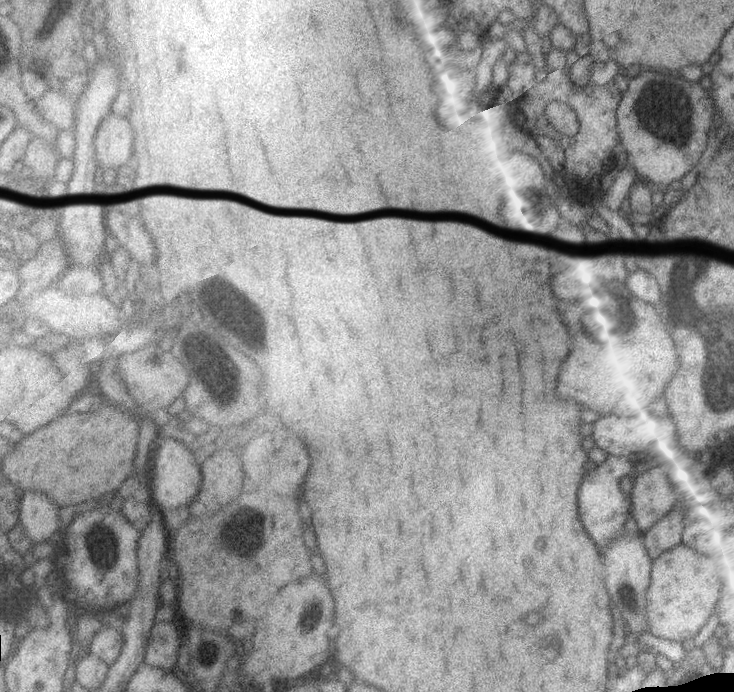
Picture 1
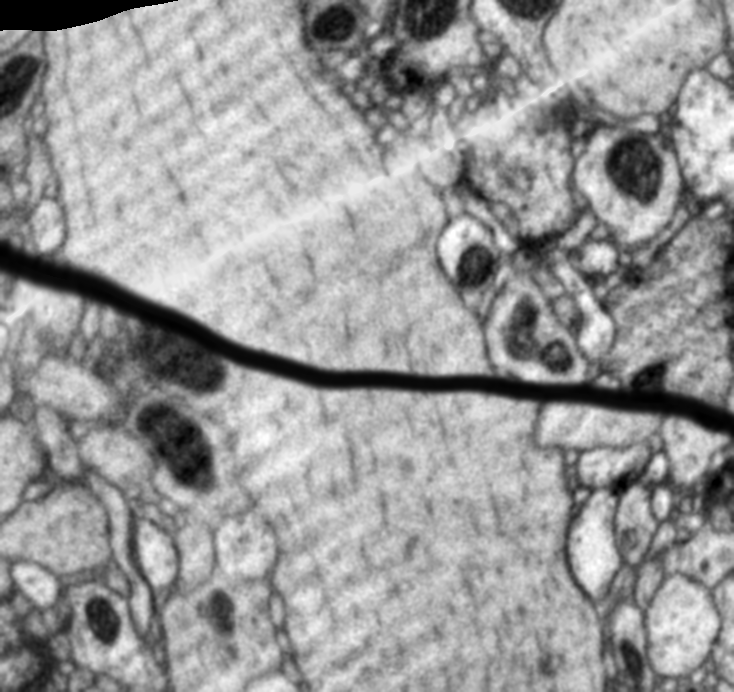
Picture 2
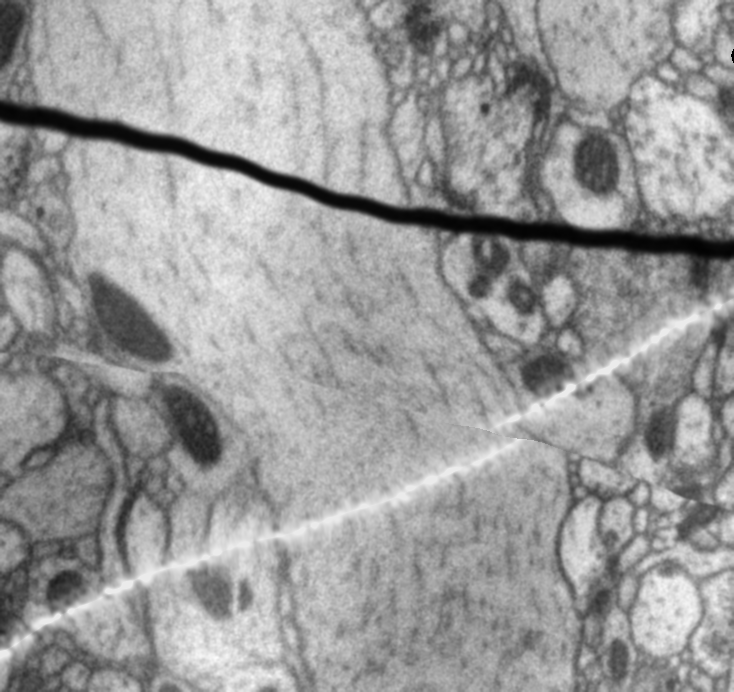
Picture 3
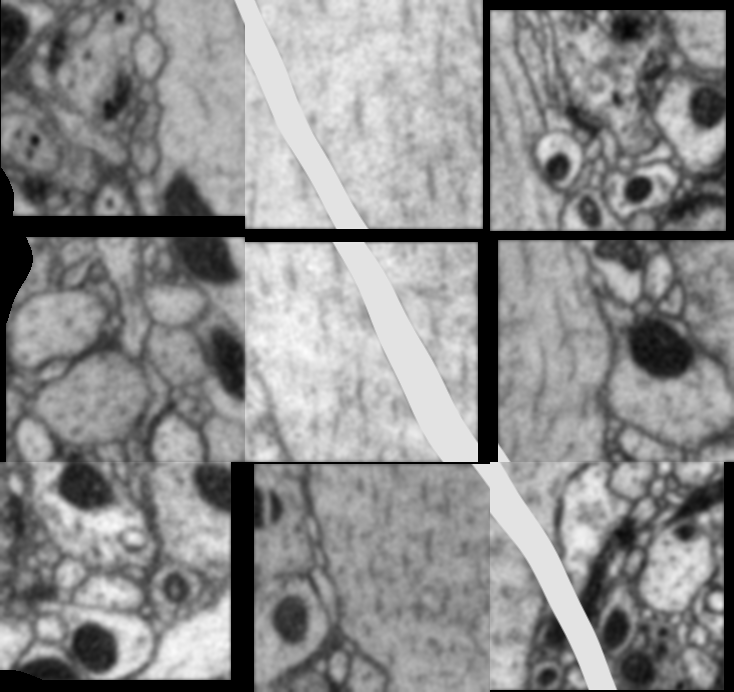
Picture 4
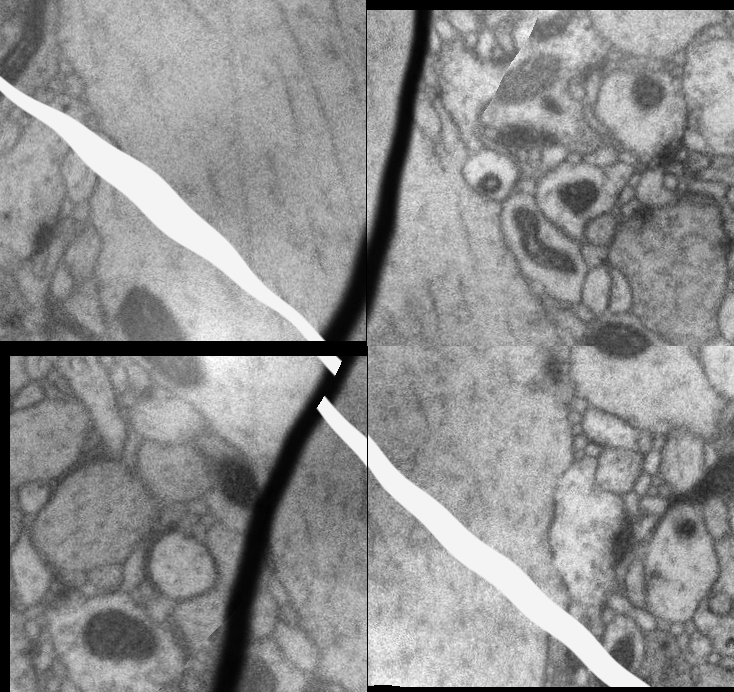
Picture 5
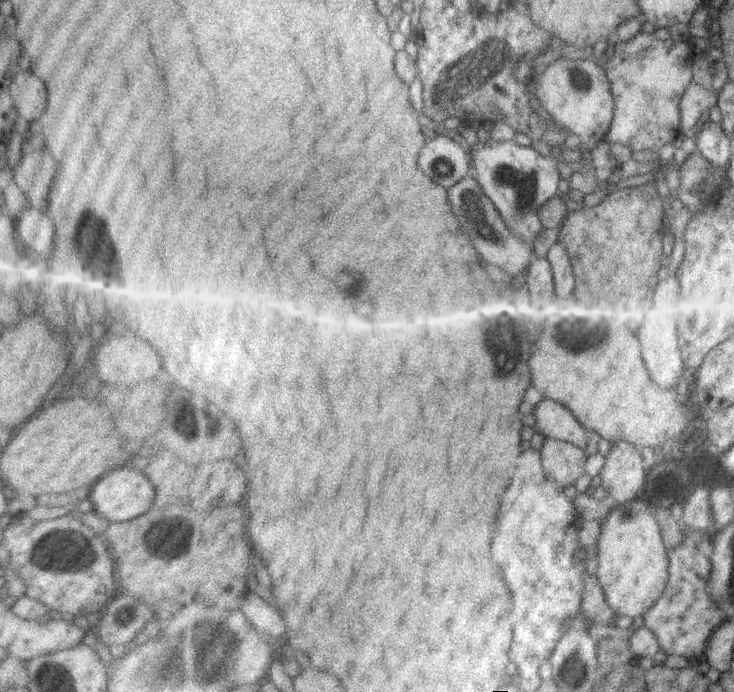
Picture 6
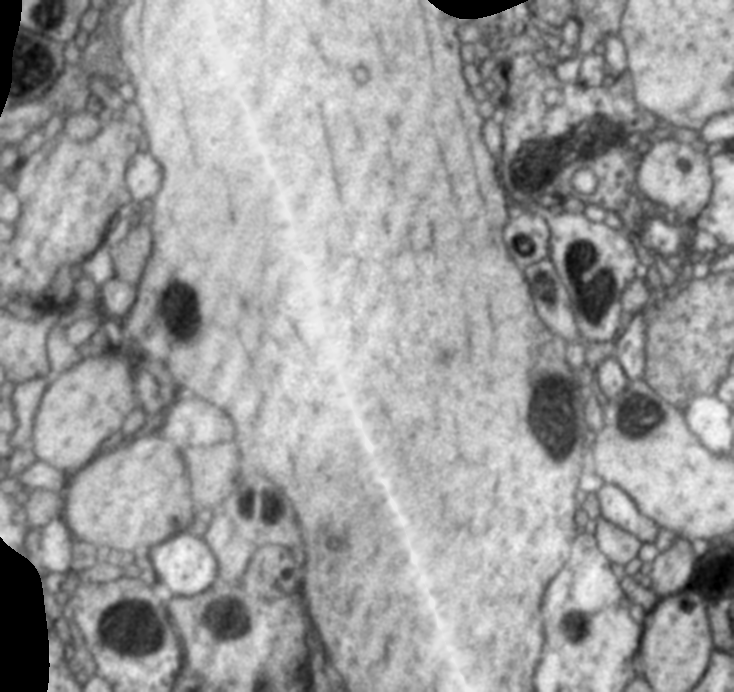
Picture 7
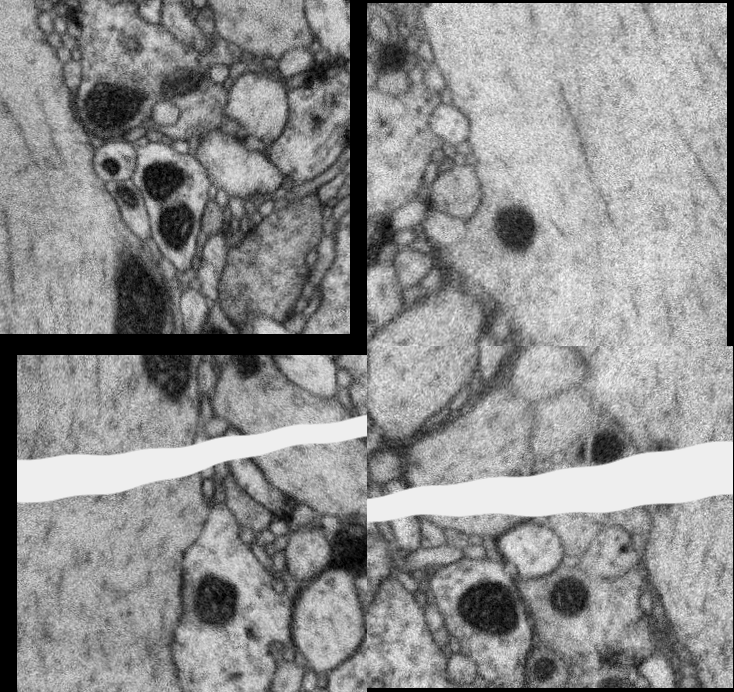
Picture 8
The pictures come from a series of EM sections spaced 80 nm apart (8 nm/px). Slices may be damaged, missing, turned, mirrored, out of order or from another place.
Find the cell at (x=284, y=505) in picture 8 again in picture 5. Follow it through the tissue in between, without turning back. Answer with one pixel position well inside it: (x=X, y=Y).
(x=607, y=431)

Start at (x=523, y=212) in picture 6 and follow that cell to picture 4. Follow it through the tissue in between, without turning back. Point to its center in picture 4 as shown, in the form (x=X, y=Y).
(x=648, y=188)

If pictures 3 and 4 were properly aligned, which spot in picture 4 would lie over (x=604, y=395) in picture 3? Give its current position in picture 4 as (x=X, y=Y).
(x=686, y=374)

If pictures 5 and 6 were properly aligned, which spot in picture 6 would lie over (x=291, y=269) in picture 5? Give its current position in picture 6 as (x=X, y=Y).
(x=197, y=215)

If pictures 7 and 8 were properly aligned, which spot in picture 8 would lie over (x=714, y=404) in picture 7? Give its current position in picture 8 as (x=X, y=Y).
(x=325, y=359)

